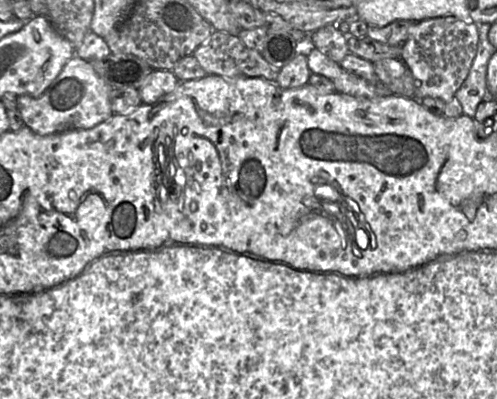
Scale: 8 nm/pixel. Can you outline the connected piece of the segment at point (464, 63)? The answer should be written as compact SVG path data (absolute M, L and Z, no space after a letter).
M454 17L430 18L411 25L408 38L402 45L401 60L416 80L415 98L433 97L445 103L451 101L469 74L478 41L477 24Z

